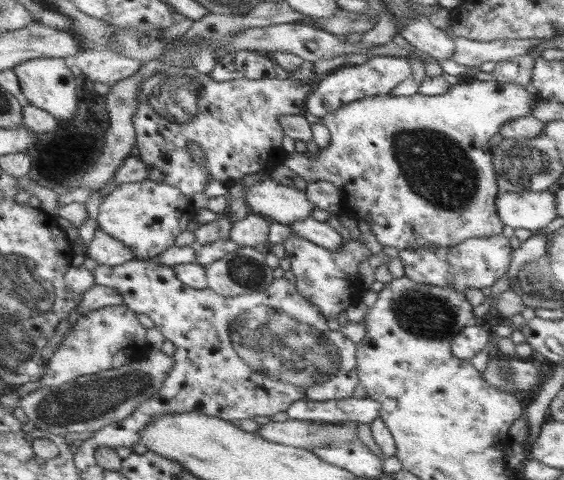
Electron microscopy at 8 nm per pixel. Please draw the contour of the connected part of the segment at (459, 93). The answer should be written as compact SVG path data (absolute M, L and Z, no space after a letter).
M477 79L462 81L452 85L452 88L443 95L423 95L419 92L410 96L399 96L392 93L369 96L351 102L333 112L325 113L321 122L329 129L331 140L327 147L319 151L318 157L311 159L311 157L304 157L303 153L295 151L295 153L288 155L283 164L297 175L301 175L307 183L317 180L334 183L345 193L347 201L351 201L352 209L358 212L362 221L370 225L371 234L376 236L378 243L385 245L385 247L394 247L398 251L403 251L409 248L428 248L430 245L454 246L471 238L492 238L503 233L505 224L498 214L497 198L500 192L497 186L497 175L499 173L493 159L491 141L499 138L503 123L531 115L533 107L536 107L539 100L545 99L536 95L536 91L521 87L517 83L501 82L497 79L494 82Z

